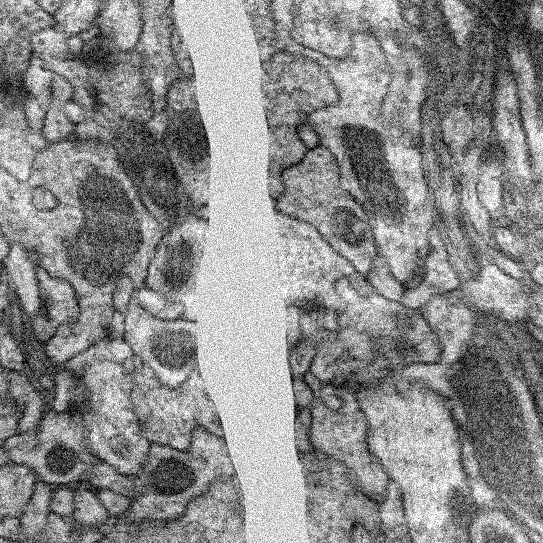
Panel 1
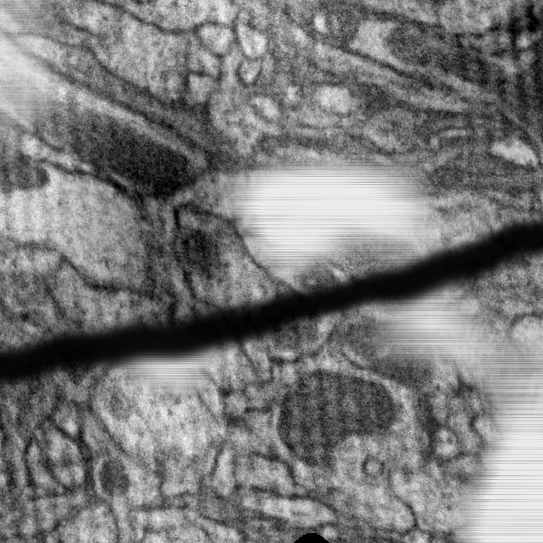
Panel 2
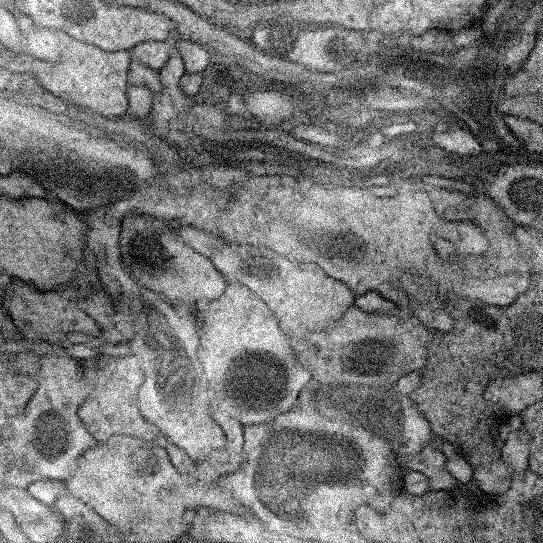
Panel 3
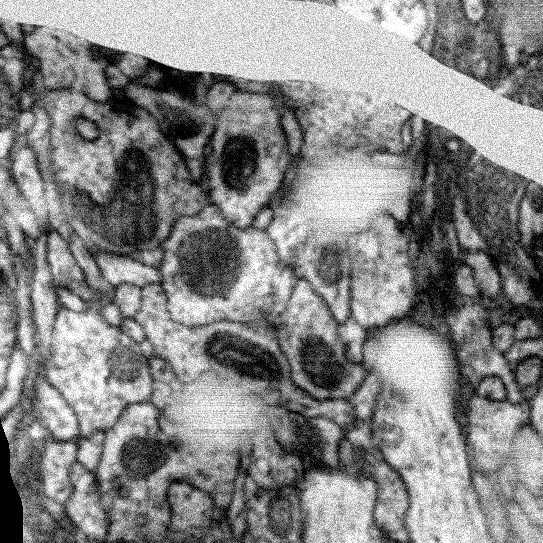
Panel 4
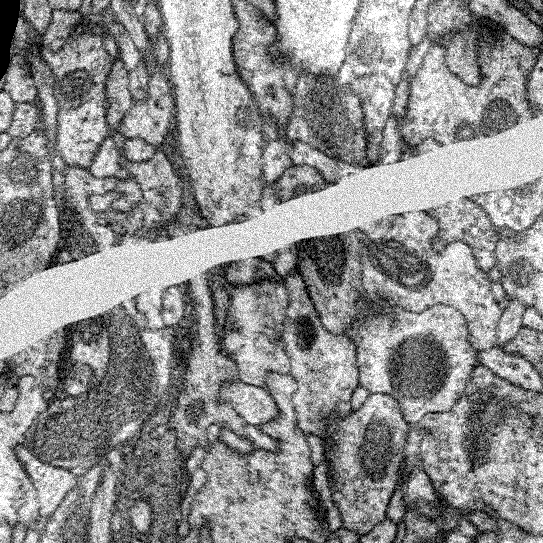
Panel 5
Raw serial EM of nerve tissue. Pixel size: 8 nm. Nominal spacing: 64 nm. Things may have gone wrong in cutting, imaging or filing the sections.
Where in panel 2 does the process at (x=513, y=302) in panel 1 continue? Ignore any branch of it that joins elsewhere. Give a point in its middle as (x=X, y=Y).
(x=239, y=127)

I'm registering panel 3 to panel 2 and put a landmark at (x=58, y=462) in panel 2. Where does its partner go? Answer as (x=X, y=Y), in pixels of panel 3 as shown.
(x=31, y=525)

